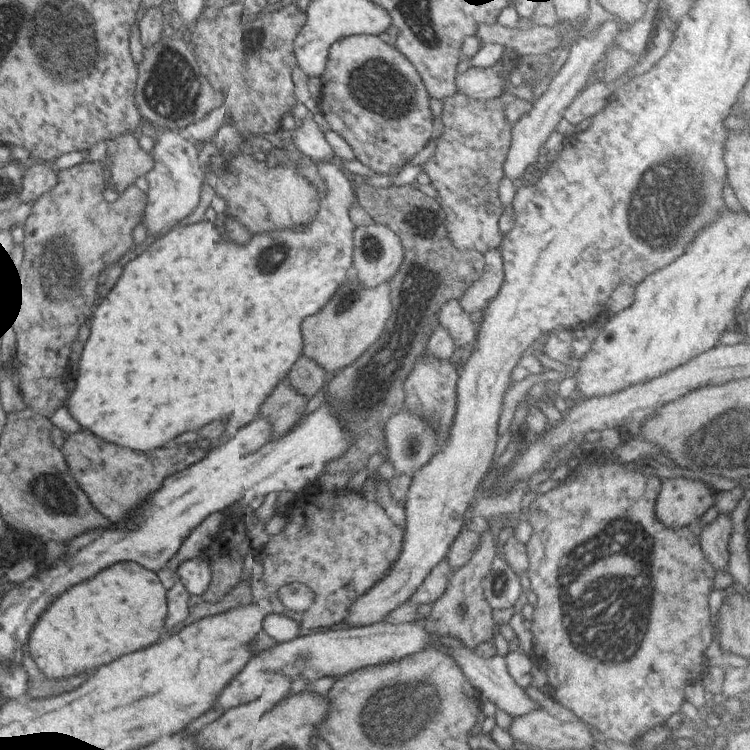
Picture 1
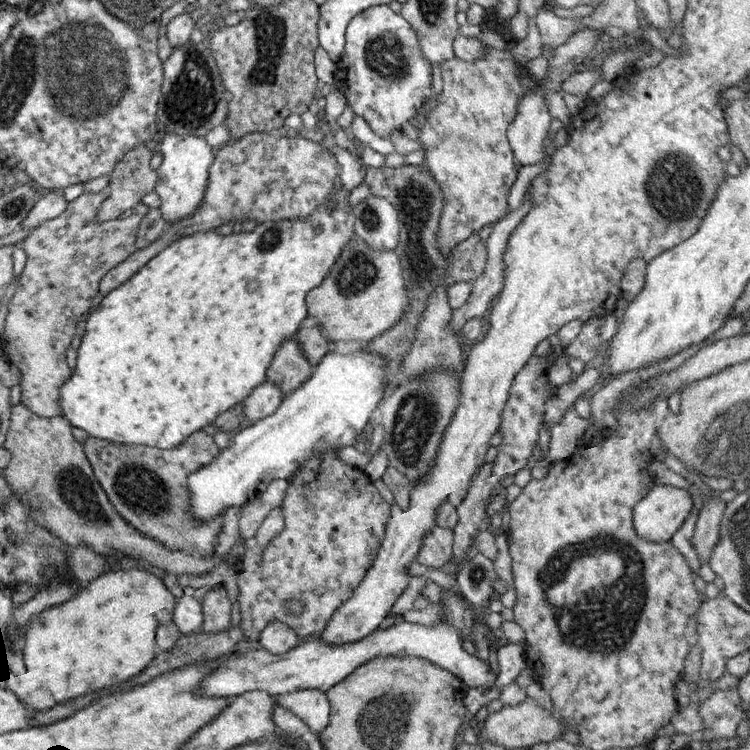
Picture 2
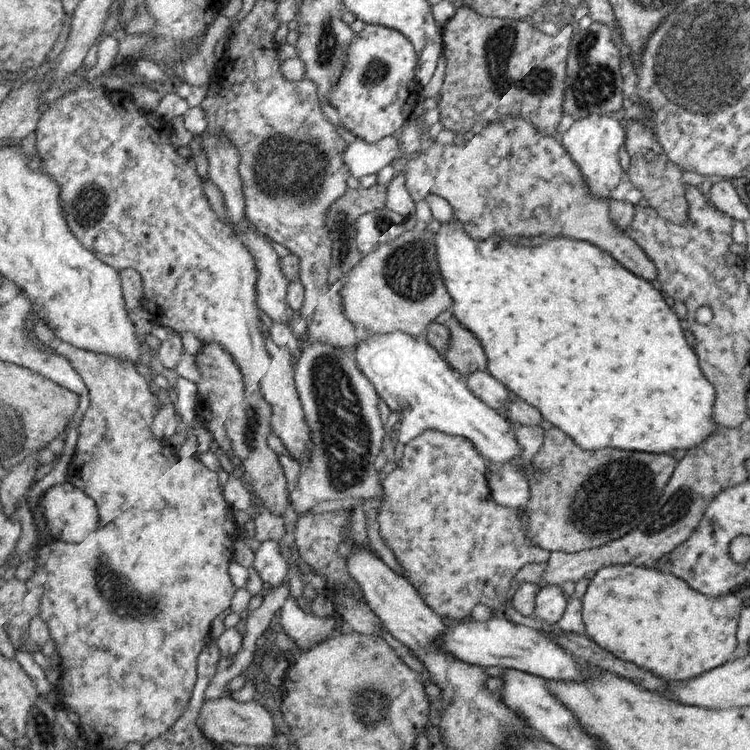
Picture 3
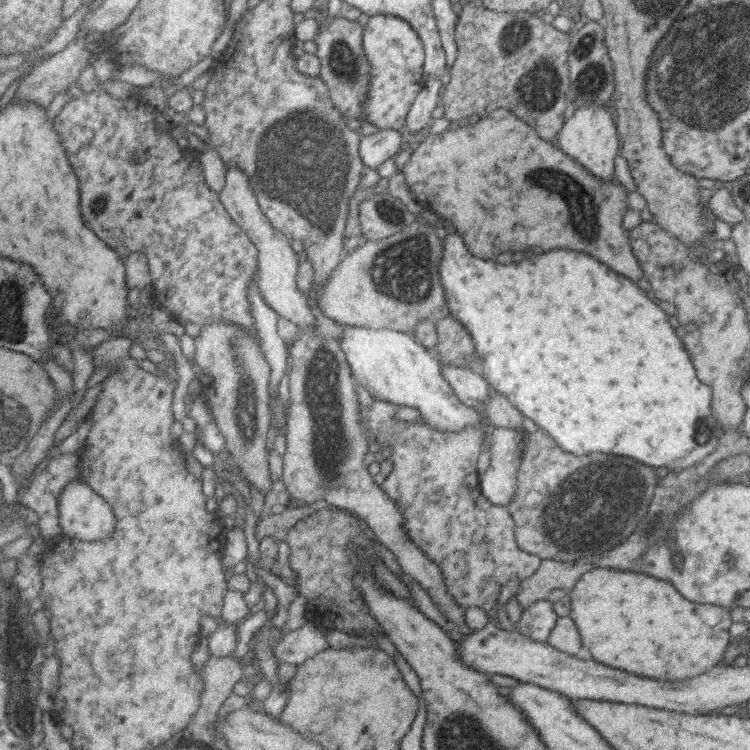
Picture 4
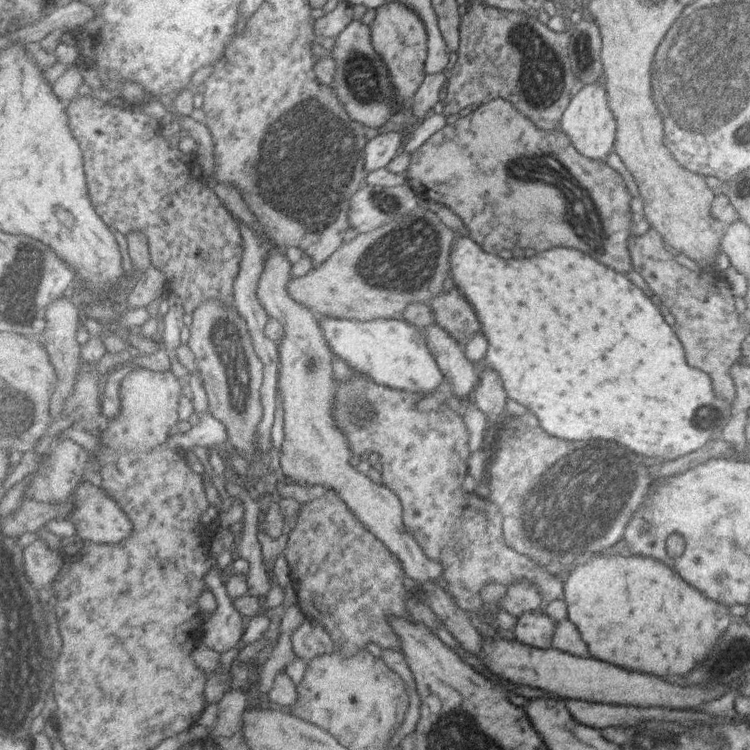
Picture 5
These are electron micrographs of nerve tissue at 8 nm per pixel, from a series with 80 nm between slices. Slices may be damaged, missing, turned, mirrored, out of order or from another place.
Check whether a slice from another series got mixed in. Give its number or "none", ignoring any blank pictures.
none

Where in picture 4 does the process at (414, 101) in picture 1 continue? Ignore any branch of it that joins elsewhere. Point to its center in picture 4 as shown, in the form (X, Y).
(396, 51)

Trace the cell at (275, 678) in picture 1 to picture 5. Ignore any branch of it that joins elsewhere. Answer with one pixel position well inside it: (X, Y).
(579, 749)

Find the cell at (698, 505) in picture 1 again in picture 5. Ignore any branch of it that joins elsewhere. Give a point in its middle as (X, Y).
(99, 519)

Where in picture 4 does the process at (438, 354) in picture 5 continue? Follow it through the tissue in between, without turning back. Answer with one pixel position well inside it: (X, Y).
(468, 385)

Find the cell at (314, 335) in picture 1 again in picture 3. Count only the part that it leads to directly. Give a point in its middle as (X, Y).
(398, 287)

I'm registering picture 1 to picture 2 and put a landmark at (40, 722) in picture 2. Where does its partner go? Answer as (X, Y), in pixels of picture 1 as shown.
(63, 686)

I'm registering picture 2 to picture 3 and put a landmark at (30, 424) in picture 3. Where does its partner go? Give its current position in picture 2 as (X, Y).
(705, 427)

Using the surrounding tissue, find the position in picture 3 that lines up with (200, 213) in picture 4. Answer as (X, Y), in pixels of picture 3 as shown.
(193, 220)

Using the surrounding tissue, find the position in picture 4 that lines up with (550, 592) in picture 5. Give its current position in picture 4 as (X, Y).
(553, 594)

